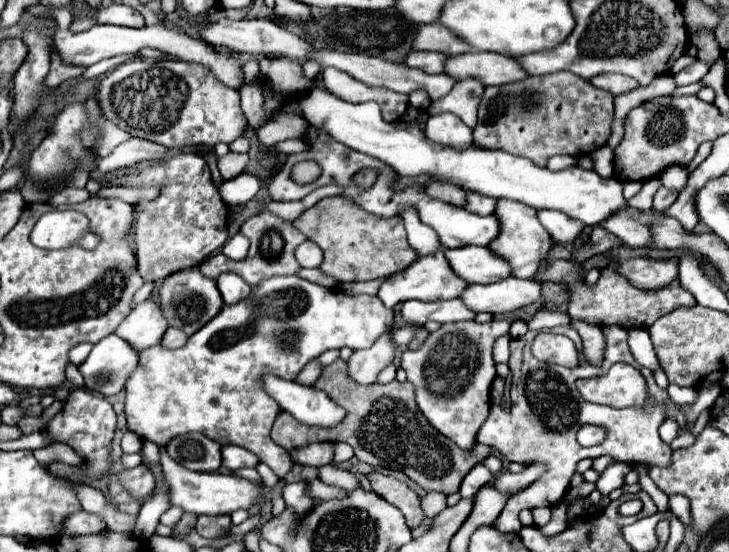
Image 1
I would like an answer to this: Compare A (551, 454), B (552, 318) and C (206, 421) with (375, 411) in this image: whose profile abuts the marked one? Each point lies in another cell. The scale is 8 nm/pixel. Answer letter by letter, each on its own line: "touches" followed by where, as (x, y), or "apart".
A: touches (484, 444)
B: apart
C: touches (270, 433)

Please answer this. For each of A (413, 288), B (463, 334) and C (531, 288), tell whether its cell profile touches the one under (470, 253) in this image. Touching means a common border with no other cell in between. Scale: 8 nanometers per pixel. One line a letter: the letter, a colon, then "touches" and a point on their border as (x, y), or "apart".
A: touches (452, 269)
B: apart
C: touches (488, 283)

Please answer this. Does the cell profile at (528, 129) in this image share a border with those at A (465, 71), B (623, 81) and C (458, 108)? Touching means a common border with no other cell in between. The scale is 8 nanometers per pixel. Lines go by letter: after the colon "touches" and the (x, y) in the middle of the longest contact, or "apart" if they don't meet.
A: touches (507, 82)
B: touches (600, 88)
C: touches (478, 107)

